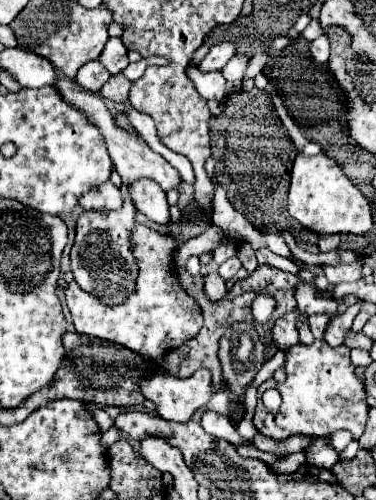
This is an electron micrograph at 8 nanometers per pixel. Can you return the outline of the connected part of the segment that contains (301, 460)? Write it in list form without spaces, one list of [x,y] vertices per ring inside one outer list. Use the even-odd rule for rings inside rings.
[[[291,453],[291,455],[281,457],[277,463],[269,465],[269,467],[271,467],[271,471],[277,471],[281,475],[281,473],[295,473],[305,463],[307,463],[305,453]]]

